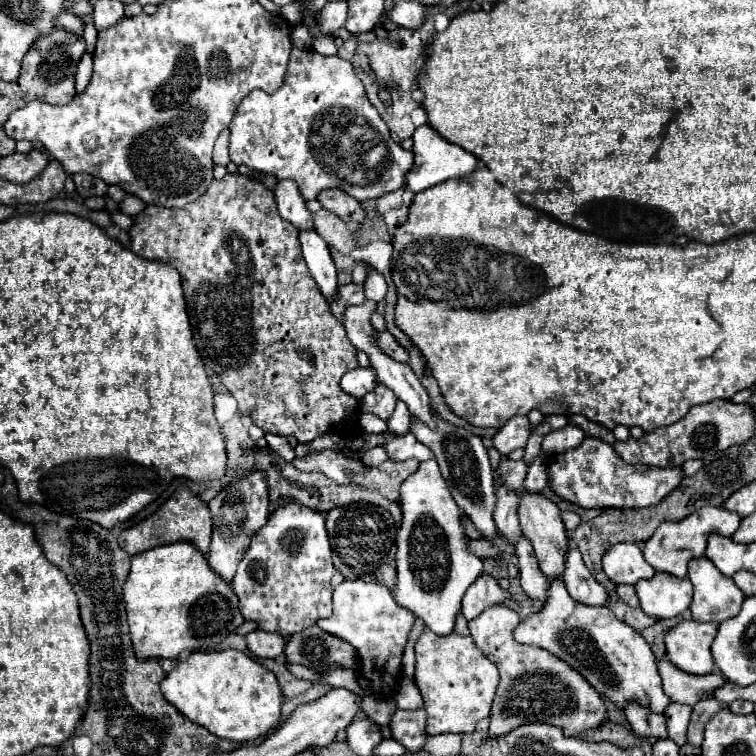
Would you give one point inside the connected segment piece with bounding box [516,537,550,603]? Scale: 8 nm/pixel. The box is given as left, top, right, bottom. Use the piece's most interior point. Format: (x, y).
(534, 584)

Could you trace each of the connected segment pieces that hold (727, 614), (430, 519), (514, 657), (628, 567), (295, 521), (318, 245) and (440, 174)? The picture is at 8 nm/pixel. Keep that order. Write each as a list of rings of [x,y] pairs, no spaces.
[[[706,557],[690,561],[688,579],[694,585],[694,599],[690,605],[692,619],[722,623],[740,613],[744,601],[742,591]]]
[[[436,459],[422,461],[418,471],[402,483],[400,507],[404,517],[396,535],[398,583],[394,601],[420,617],[436,635],[450,635],[466,589],[482,573],[482,559],[476,559],[466,549],[466,535],[460,525],[462,511],[452,499]]]
[[[506,605],[488,607],[482,615],[470,621],[470,633],[476,647],[500,673],[500,685],[490,711],[490,737],[500,737],[524,723],[548,723],[560,727],[568,737],[600,727],[606,719],[606,707],[598,691],[576,669],[552,653],[548,655],[548,651],[540,647],[516,643],[512,629],[518,623],[518,613]]]
[[[616,543],[602,557],[604,573],[612,583],[634,585],[640,579],[650,579],[656,571],[646,563],[642,549],[636,543]]]
[[[288,503],[278,507],[268,517],[268,523],[252,537],[246,555],[238,563],[232,587],[240,597],[240,613],[244,615],[246,621],[256,621],[258,629],[276,631],[288,637],[312,627],[320,617],[332,615],[332,585],[330,585],[332,575],[334,565],[330,557],[330,541],[324,517],[300,503]]]
[[[300,233],[302,255],[328,303],[338,299],[338,271],[326,241],[318,233]]]
[[[430,125],[418,127],[414,131],[414,135],[412,135],[412,141],[414,141],[412,151],[416,155],[416,167],[412,169],[412,173],[408,173],[408,189],[412,193],[420,193],[420,191],[424,191],[428,187],[444,183],[448,179],[466,179],[478,169],[478,159],[470,151],[462,149],[460,145],[454,145],[454,143],[446,141]]]

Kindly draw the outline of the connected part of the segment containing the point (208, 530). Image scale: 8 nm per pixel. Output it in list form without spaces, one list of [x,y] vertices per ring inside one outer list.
[[[180,487],[172,493],[172,497],[156,513],[142,519],[140,523],[124,529],[118,535],[118,543],[130,555],[138,555],[138,553],[144,553],[148,549],[158,547],[158,545],[168,545],[168,543],[176,543],[176,541],[190,541],[206,555],[208,547],[210,547],[210,535],[212,535],[212,517],[210,517],[208,505],[196,493],[192,493],[188,487]]]

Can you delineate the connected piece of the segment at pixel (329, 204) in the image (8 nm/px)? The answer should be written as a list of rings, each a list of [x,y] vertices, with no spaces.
[[[328,189],[328,191],[320,193],[318,201],[324,205],[324,209],[336,213],[344,221],[362,223],[366,219],[366,211],[360,205],[360,201],[356,201],[354,197],[350,197],[348,193],[344,193],[340,189]]]

